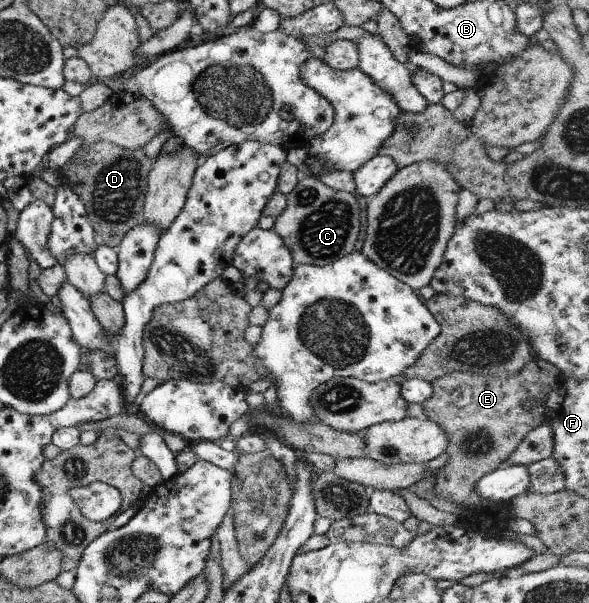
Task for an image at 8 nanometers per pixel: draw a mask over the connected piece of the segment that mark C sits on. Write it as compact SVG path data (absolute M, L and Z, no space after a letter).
M299 177L295 188L285 195L285 208L274 218L271 228L281 238L294 265L322 267L353 251L359 232L356 197L325 186L318 177Z

